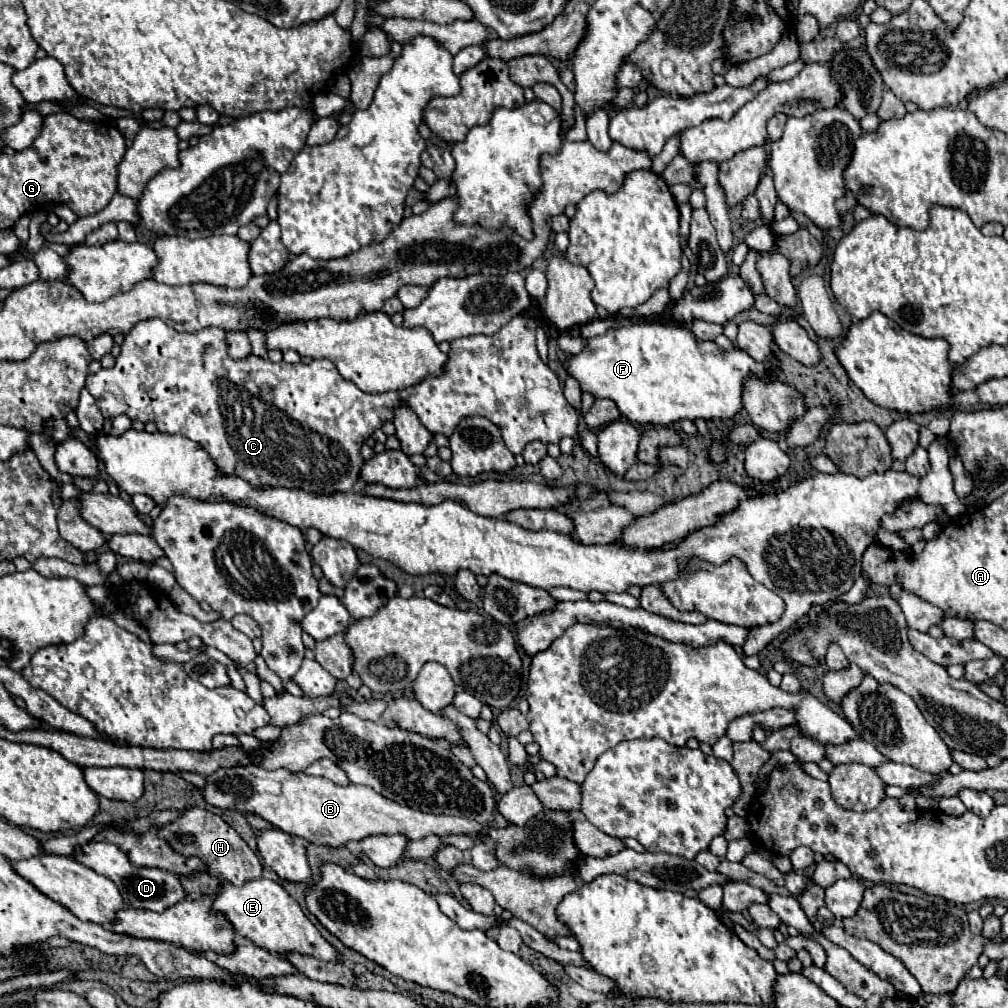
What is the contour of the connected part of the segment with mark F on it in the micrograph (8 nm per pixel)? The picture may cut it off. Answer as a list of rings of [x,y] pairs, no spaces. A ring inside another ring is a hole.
[[[625,323],[619,329],[609,329],[605,335],[589,339],[589,345],[569,361],[569,375],[581,383],[583,391],[613,399],[621,415],[635,425],[673,425],[679,419],[733,421],[743,411],[743,383],[747,373],[771,381],[775,371],[777,365],[771,359],[757,363],[737,347],[725,351],[713,341],[699,341],[689,327],[675,323]]]

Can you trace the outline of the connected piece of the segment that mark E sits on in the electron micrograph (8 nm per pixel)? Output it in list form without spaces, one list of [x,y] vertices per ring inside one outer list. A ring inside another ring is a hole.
[[[249,879],[245,885],[235,887],[223,883],[213,901],[211,913],[221,913],[233,925],[235,933],[253,941],[255,945],[267,949],[269,953],[297,951],[303,955],[313,955],[321,961],[337,961],[337,949],[331,947],[319,933],[319,929],[303,915],[297,901],[271,879]]]

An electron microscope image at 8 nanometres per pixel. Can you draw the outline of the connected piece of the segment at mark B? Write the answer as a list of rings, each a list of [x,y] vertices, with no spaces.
[[[239,765],[239,767],[223,767],[211,775],[205,775],[207,785],[195,787],[203,789],[203,799],[219,809],[235,809],[241,813],[253,813],[279,827],[281,831],[301,837],[315,845],[341,847],[349,841],[361,841],[369,835],[381,833],[405,833],[411,841],[419,841],[431,833],[449,835],[449,833],[465,833],[479,835],[481,825],[467,817],[451,817],[451,815],[431,815],[415,811],[407,805],[399,805],[383,795],[375,793],[371,787],[363,785],[347,785],[339,787],[323,777],[311,777],[305,773],[289,773],[285,769],[265,771],[257,765]]]

